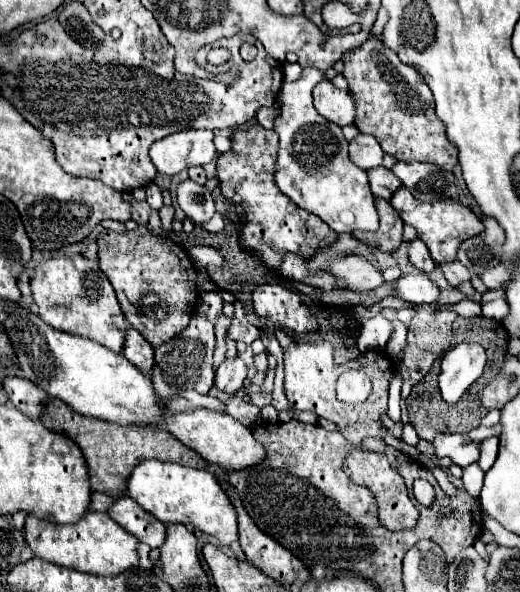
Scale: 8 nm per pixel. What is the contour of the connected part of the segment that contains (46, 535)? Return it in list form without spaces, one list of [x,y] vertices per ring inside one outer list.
[[[89,509],[75,525],[59,525],[47,519],[39,519],[35,515],[27,515],[25,521],[25,541],[33,549],[33,553],[51,563],[71,567],[83,573],[95,575],[117,575],[131,567],[137,567],[137,537],[127,533],[119,523],[111,521],[107,513],[99,513]]]

